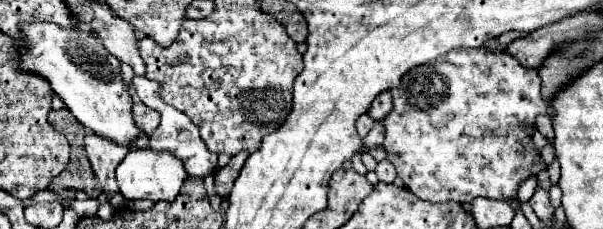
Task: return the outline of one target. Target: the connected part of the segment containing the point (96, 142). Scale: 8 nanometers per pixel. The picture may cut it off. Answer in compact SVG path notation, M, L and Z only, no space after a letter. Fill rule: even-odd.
M96 133L86 135L84 147L86 147L88 159L92 163L92 169L96 173L96 179L104 187L104 193L98 197L98 201L108 203L108 197L118 193L118 183L116 183L114 171L116 171L118 163L122 163L122 157L126 157L128 149L132 149L132 147L108 141Z

